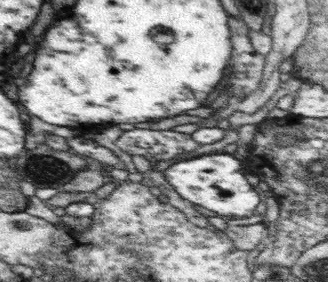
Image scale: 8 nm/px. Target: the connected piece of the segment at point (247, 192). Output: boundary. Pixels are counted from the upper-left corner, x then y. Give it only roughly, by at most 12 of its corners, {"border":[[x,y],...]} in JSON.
{"border":[[229,153],[177,160],[177,194],[235,219],[261,206],[258,185]]}

